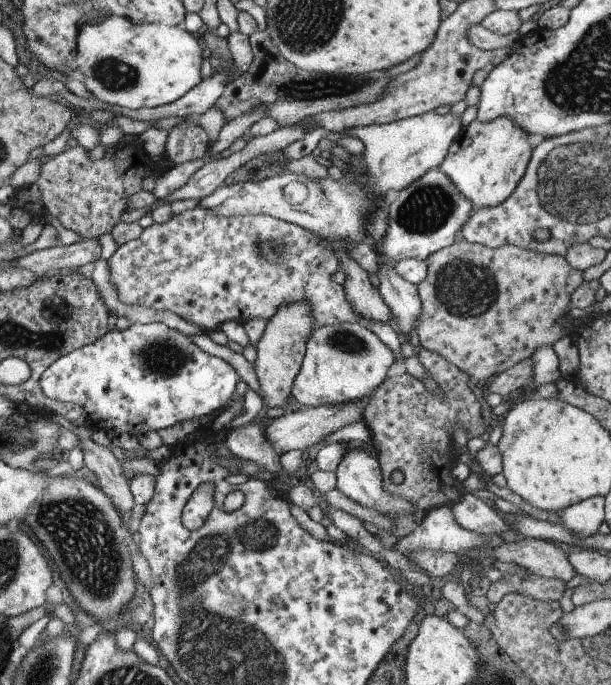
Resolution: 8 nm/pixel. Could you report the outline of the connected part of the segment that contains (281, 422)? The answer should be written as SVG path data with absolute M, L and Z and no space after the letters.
M361 398L349 404L335 404L335 406L315 406L315 408L297 408L295 411L284 412L281 416L275 417L265 428L265 440L273 446L277 455L288 450L299 449L306 451L307 448L323 442L323 440L335 430L363 420L361 410L367 406L368 398Z

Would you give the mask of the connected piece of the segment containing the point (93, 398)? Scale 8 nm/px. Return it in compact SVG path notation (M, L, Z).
M152 322L152 323L133 323L127 329L118 331L115 328L111 331L105 332L101 338L97 338L95 342L75 349L62 357L59 357L51 366L48 366L41 374L39 378L39 388L41 392L47 398L51 400L57 400L59 402L67 402L75 405L79 405L84 410L83 417L88 422L88 426L92 431L103 430L107 434L109 439L121 434L129 434L129 436L139 436L139 434L145 434L145 432L157 432L161 428L169 428L169 426L175 426L179 422L187 422L187 420L197 420L205 414L211 414L215 412L219 406L227 404L227 401L232 400L235 395L237 380L240 380L239 375L230 364L227 364L221 358L207 354L200 348L197 348L191 342L187 340L187 336L170 328L166 322Z

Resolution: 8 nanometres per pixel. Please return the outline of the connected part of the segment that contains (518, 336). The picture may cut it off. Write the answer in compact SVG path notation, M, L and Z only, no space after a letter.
M455 240L453 244L440 248L430 254L424 260L426 264L426 275L419 284L416 285L416 291L419 297L419 316L417 316L417 326L414 328L414 342L417 347L423 347L425 350L432 350L435 354L439 354L441 358L453 364L455 368L465 372L469 379L475 379L482 382L487 382L491 376L495 376L508 368L511 368L514 364L517 364L520 360L527 359L539 346L553 346L555 342L559 342L563 336L574 337L573 326L569 332L565 332L565 326L569 326L574 320L567 320L565 318L566 312L570 306L570 294L583 283L582 272L575 270L569 266L569 263L565 260L565 257L559 255L544 255L535 251L525 250L513 245L503 245L499 248L489 248L473 243L469 243L465 240Z

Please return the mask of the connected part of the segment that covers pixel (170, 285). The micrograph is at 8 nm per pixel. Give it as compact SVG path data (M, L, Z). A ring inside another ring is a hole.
M197 205L194 208L182 211L179 214L173 215L169 222L161 224L152 223L144 228L135 240L129 240L125 244L118 246L111 256L107 259L109 266L109 282L113 284L115 292L117 292L117 300L123 302L125 306L143 306L143 308L152 308L153 310L163 310L163 312L173 312L177 316L181 316L183 320L187 320L189 324L197 326L203 333L213 332L220 328L223 322L227 320L235 320L243 325L251 318L263 318L269 320L279 306L287 306L293 302L309 302L311 304L311 318L313 318L314 328L319 326L331 326L333 324L341 324L341 322L357 322L361 323L361 316L357 312L353 312L353 308L347 304L345 294L343 294L342 285L332 282L331 276L335 274L338 268L338 255L331 252L329 248L325 248L325 244L319 240L316 234L310 233L308 230L300 226L288 223L281 219L273 218L269 215L237 215L237 216L217 216L207 208L199 208Z

